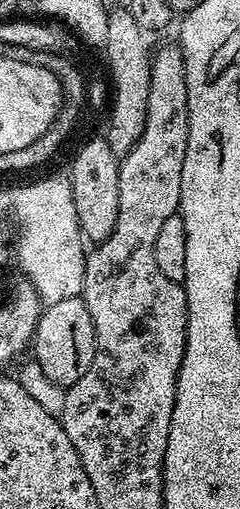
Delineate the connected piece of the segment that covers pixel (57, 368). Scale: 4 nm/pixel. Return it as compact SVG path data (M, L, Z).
M83 298L47 304L40 312L40 320L30 347L33 352L36 350L34 362L42 365L42 373L46 373L46 377L50 377L54 385L65 389L74 386L78 377L82 377L86 369L90 369L96 348L94 321Z

